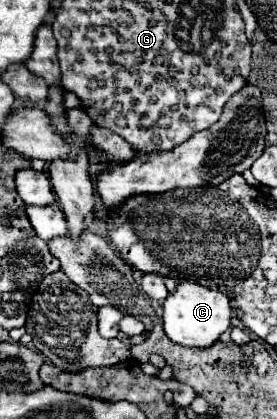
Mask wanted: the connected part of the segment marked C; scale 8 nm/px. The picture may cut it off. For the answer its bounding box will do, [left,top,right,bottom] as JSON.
[163,280,231,348]

